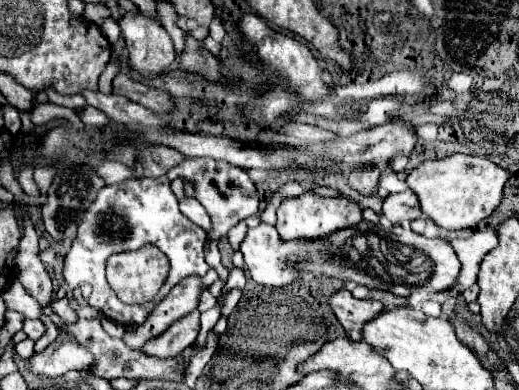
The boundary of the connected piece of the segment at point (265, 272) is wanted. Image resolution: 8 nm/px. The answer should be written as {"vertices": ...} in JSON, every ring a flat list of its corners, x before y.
{"vertices":[[365,220,355,228,339,230,323,240,291,240,291,242,283,242,275,226,261,222,257,228,249,228,245,240,241,242,241,254,243,254,247,270,251,272,251,278,263,286,285,286,303,276,315,276,315,278,343,278,355,284,365,284,369,288,389,290,397,296,409,296,419,290,443,292,453,286,453,282,457,280,461,272,459,258,447,240,441,240,441,238,431,240,403,226,393,226,385,230,381,224,375,226]]}

